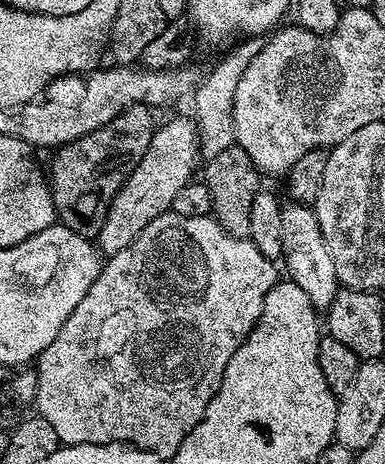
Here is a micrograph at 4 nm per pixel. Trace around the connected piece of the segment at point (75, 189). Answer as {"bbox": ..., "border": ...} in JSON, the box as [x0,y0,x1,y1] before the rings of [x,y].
{"bbox":[48,105,156,238],"border":[[[131,105],[116,115],[112,123],[61,146],[53,154],[50,169],[48,165],[48,180],[54,211],[61,224],[85,237],[97,238],[118,188],[132,175],[136,163],[144,159],[148,143],[152,143],[156,128],[154,113],[151,106]]]}

